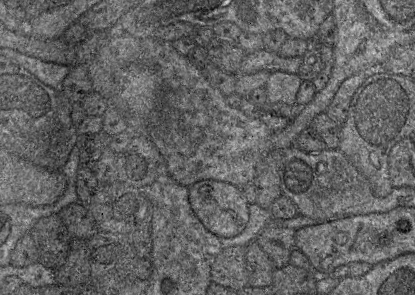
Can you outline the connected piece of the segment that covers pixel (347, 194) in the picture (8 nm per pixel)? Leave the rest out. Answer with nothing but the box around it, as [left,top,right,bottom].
[281,145,374,220]

